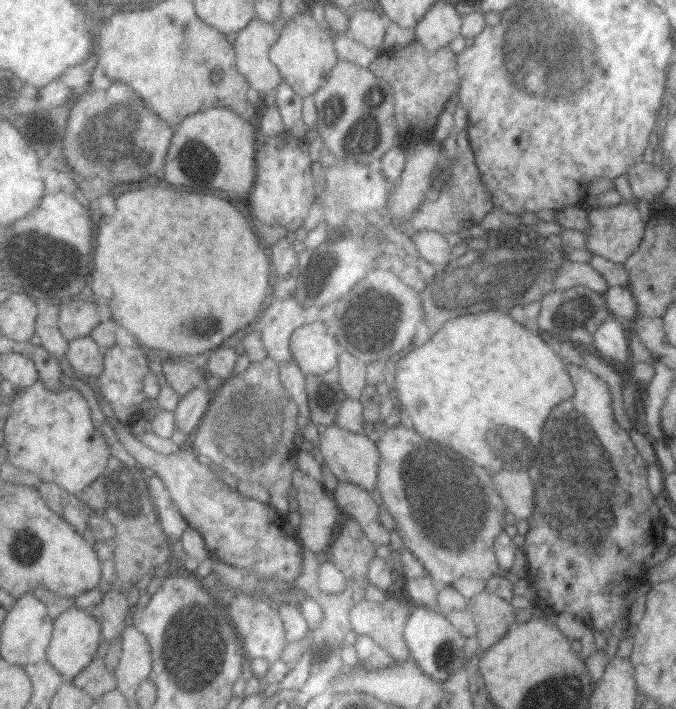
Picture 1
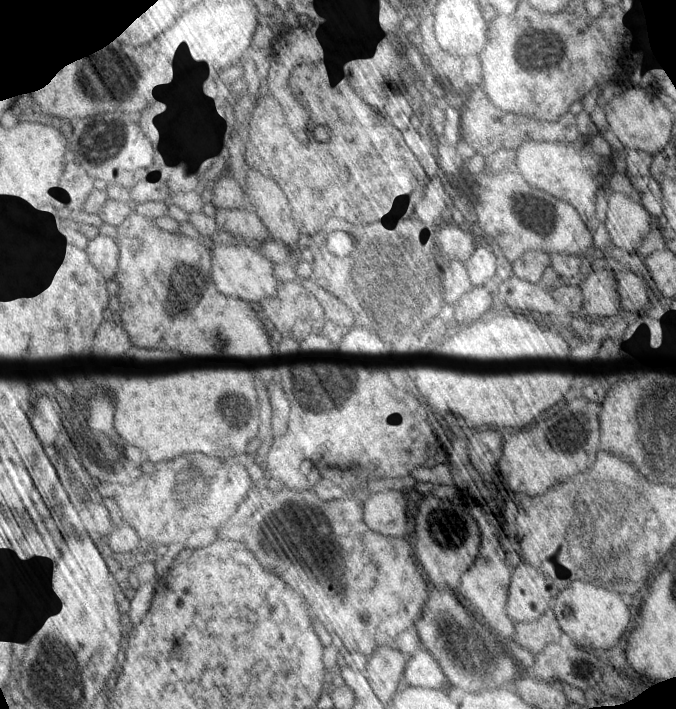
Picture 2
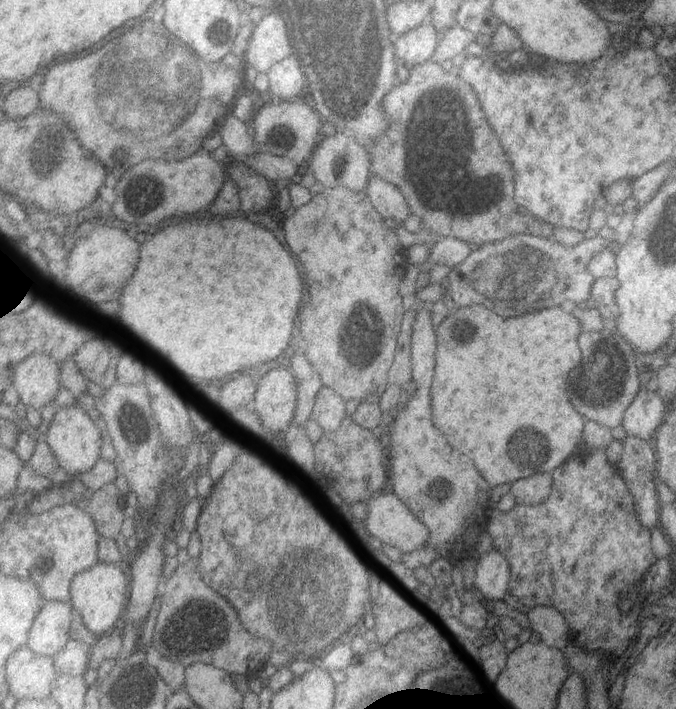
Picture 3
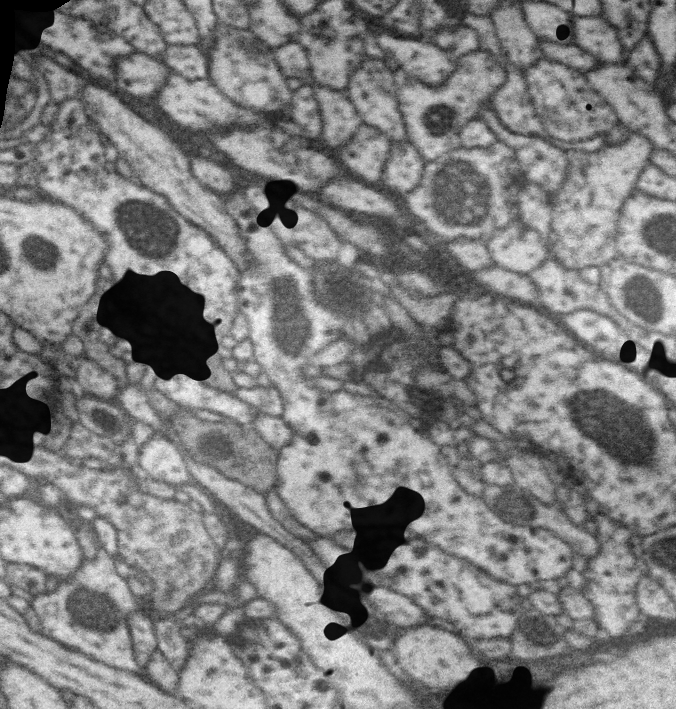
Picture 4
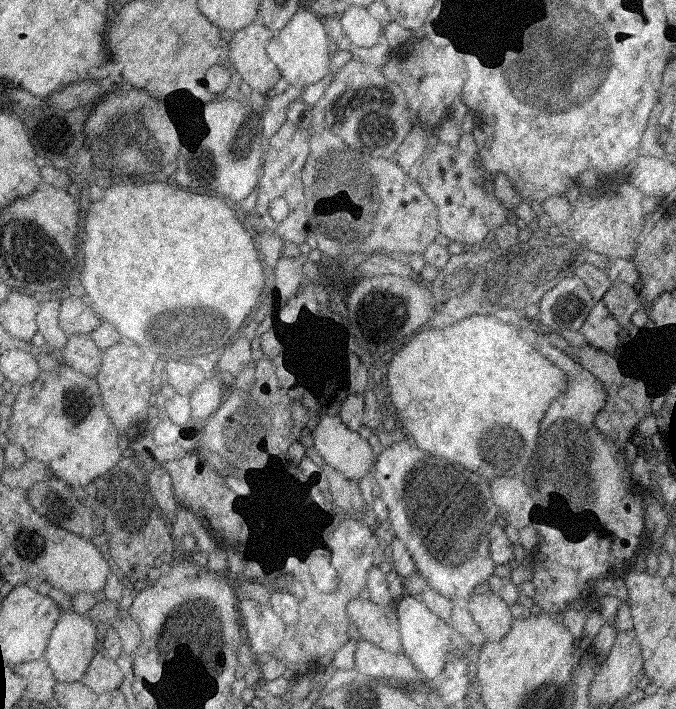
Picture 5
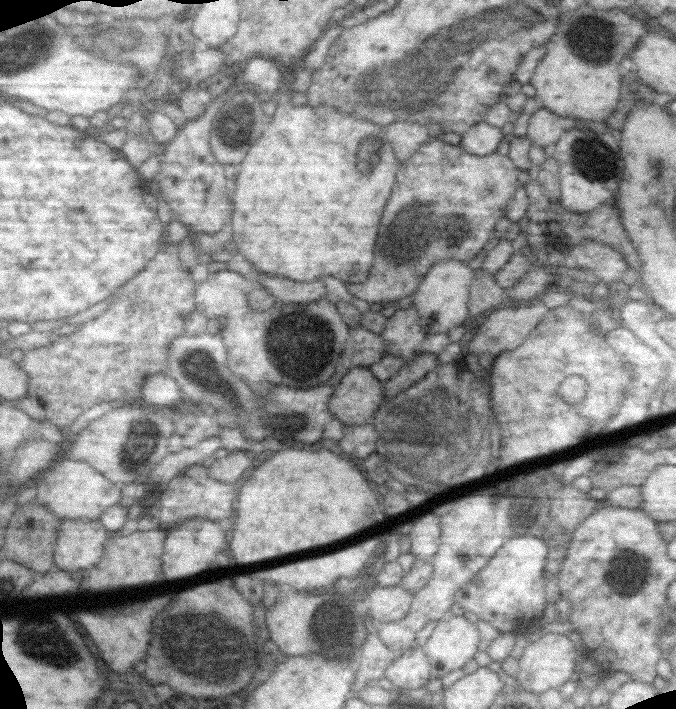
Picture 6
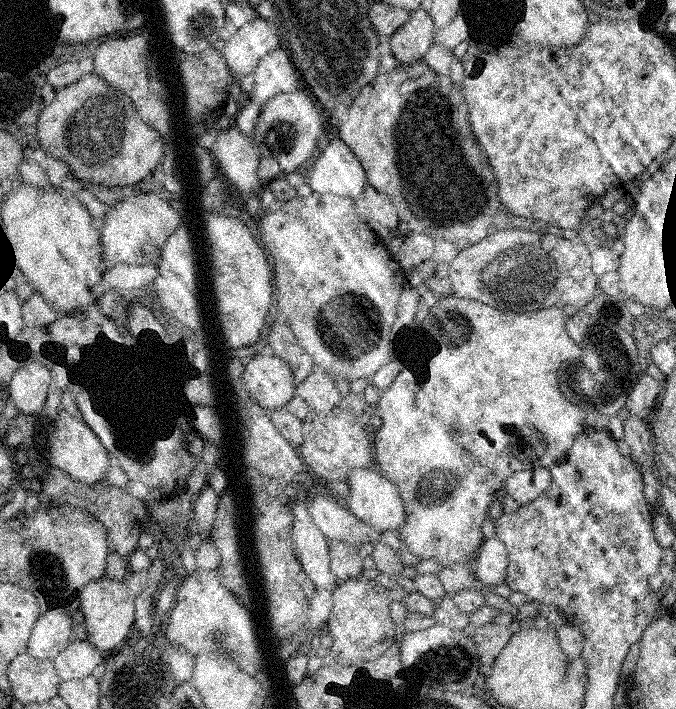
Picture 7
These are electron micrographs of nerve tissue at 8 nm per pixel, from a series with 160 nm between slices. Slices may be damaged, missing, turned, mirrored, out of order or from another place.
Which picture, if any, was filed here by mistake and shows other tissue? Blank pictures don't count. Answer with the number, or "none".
4

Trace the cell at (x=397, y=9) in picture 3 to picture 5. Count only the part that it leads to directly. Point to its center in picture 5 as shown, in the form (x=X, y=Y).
(x=362, y=28)

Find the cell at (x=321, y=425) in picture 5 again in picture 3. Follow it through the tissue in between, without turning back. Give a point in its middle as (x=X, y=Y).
(x=389, y=520)

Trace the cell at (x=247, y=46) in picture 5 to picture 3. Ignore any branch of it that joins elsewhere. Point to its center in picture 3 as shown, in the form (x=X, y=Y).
(x=270, y=43)

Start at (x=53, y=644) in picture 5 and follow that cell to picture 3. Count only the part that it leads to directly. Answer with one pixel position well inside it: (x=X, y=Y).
(x=101, y=594)

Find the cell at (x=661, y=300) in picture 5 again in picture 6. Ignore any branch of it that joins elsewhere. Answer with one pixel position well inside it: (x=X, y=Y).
(x=218, y=18)

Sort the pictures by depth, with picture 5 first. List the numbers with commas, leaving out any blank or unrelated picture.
5, 1, 6, 2, 7, 3

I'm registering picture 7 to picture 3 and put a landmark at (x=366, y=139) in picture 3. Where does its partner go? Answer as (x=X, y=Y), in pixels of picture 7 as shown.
(x=355, y=135)

